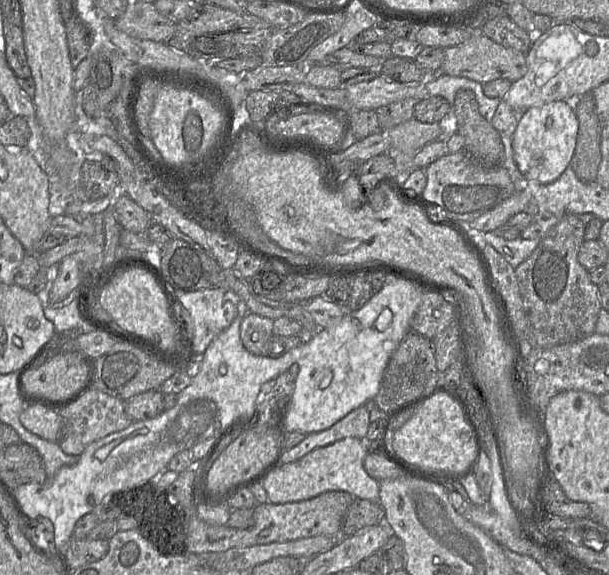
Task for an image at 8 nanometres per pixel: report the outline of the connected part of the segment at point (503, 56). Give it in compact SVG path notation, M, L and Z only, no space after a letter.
M478 34L460 45L444 49L441 65L444 74L465 77L481 84L503 78L515 82L527 72L526 55L499 45L484 34Z

